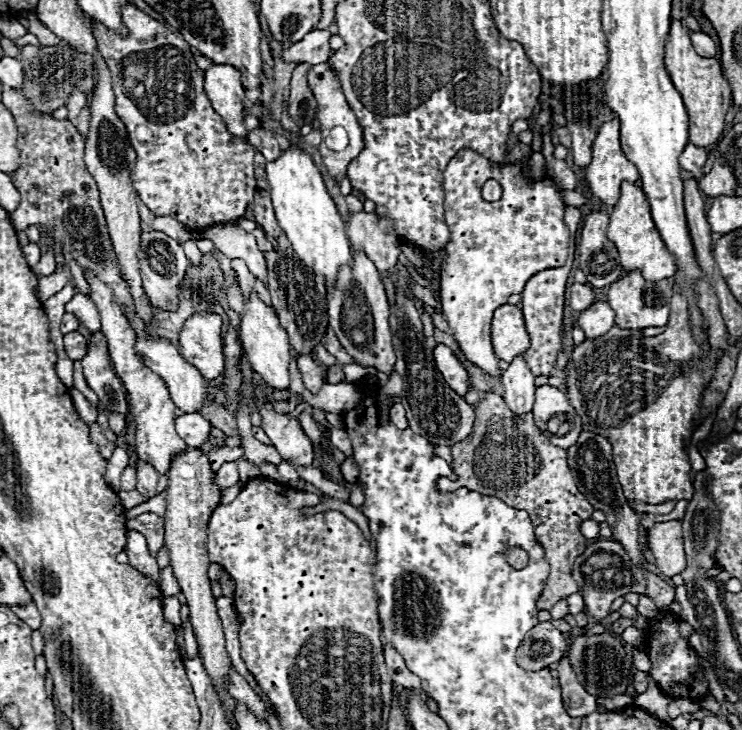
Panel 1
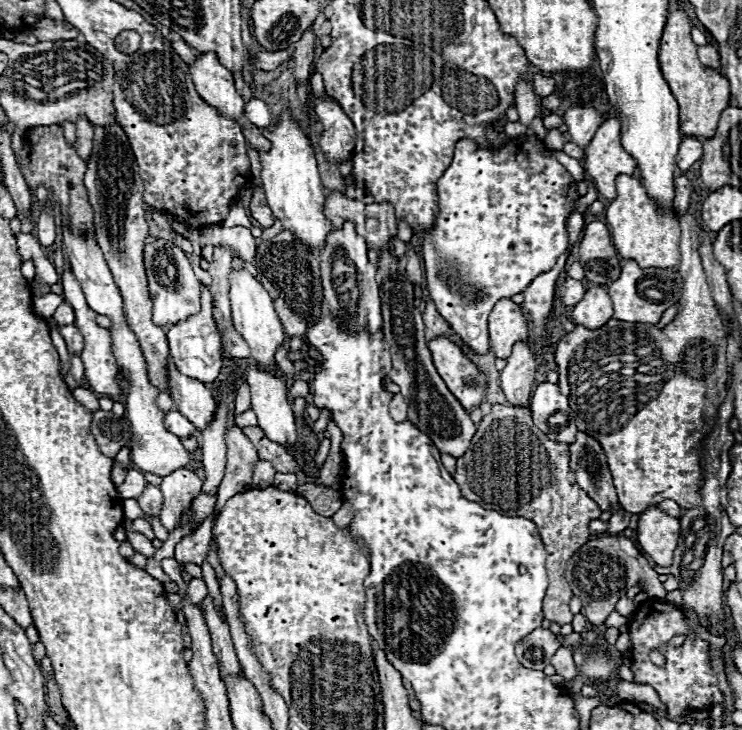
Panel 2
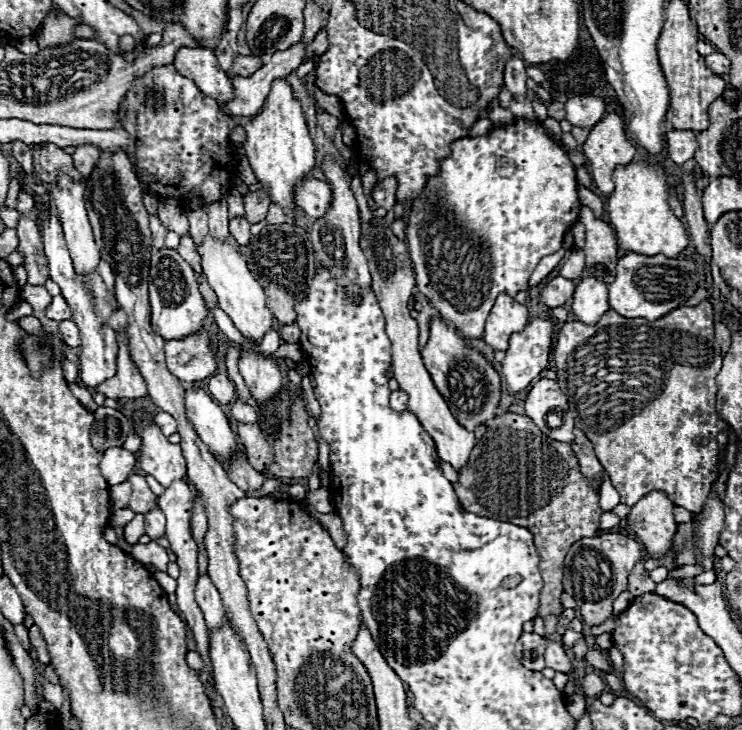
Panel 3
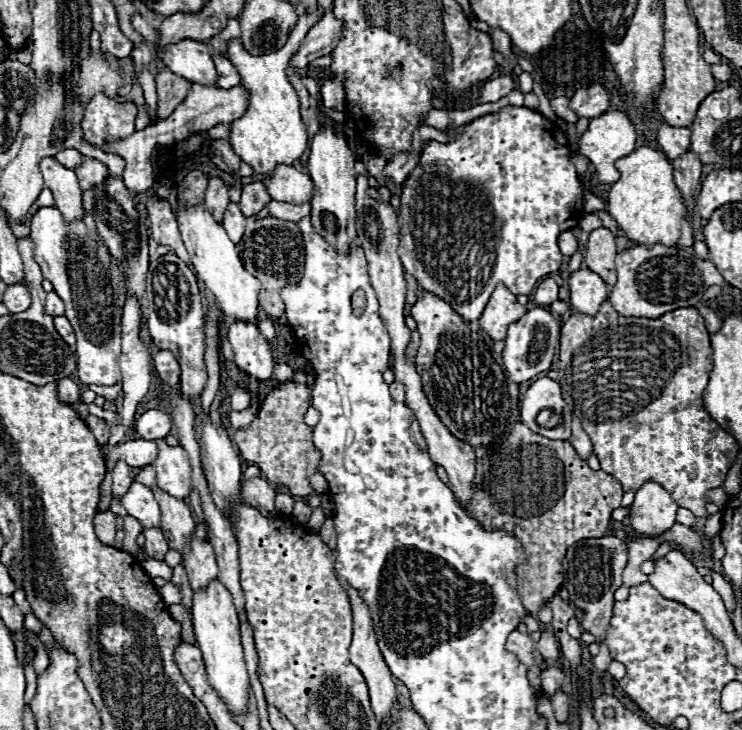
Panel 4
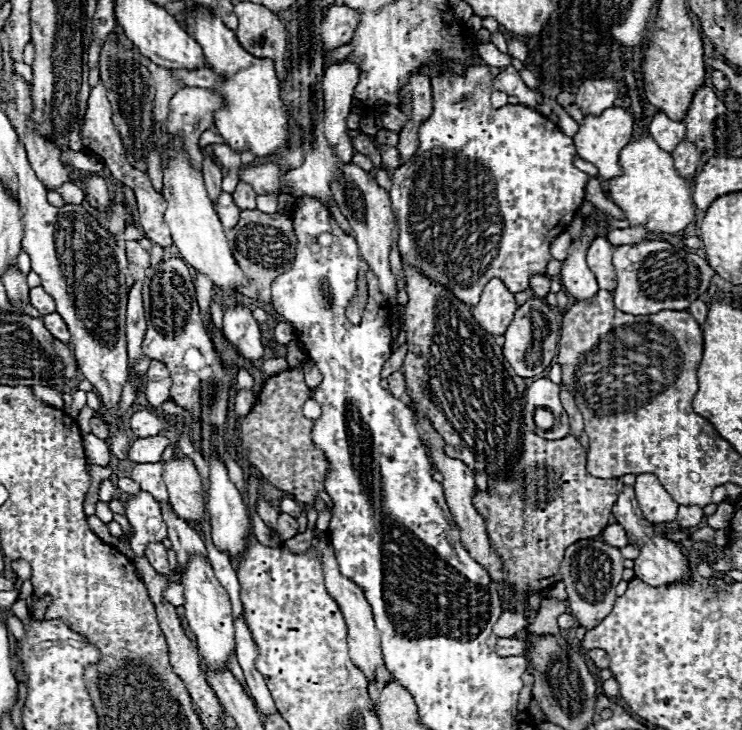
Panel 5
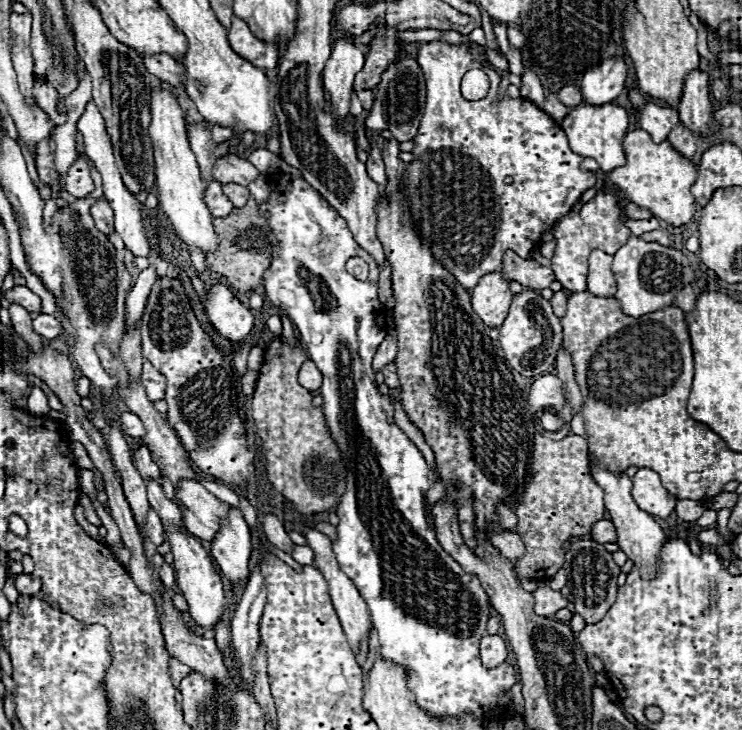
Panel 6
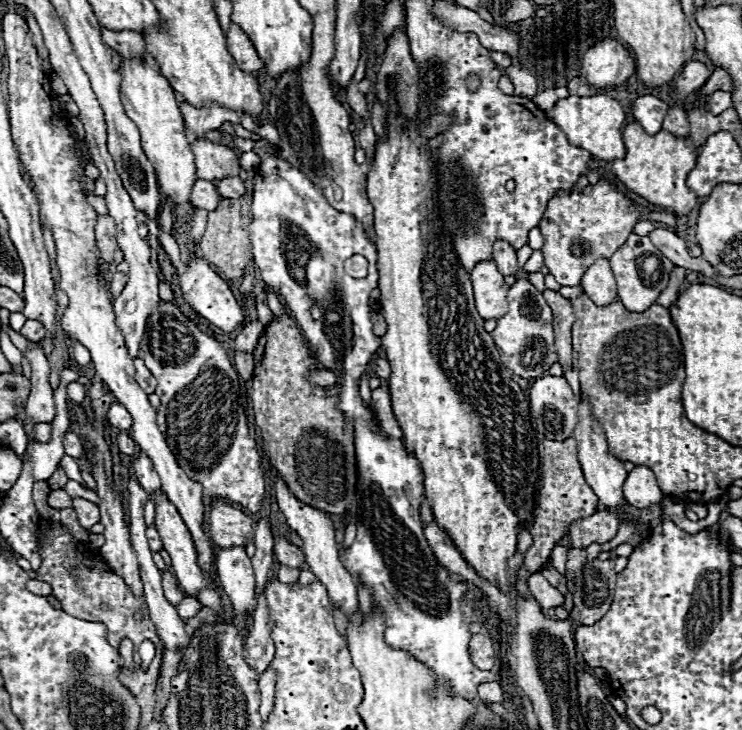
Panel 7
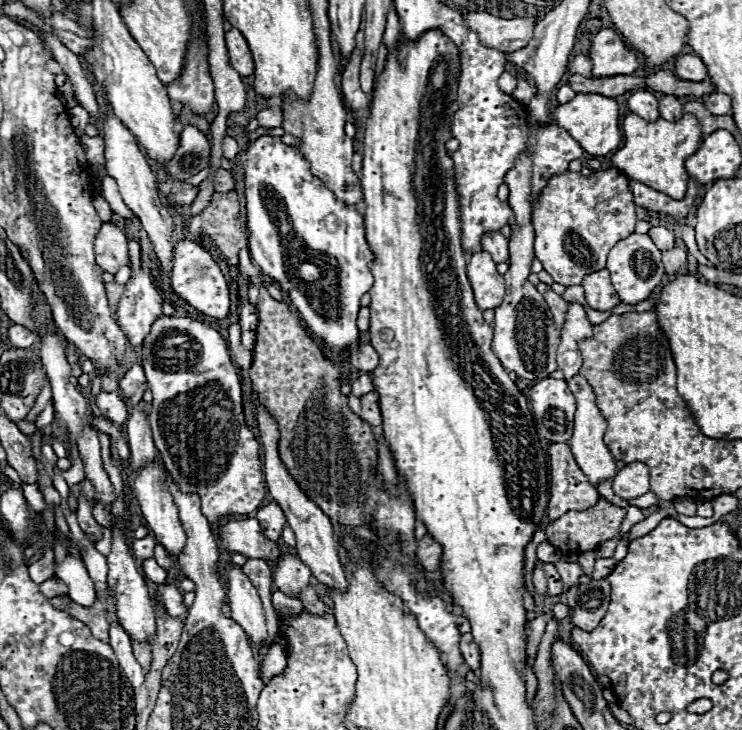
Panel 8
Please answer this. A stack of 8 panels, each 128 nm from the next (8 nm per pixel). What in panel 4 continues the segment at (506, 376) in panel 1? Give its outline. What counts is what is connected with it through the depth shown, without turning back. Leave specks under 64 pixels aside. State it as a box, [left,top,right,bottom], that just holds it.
[502,306,560,382]

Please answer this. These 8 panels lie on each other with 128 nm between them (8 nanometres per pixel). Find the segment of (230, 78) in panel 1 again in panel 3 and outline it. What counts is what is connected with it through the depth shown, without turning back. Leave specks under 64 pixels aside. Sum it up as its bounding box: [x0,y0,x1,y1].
[172,46,232,102]

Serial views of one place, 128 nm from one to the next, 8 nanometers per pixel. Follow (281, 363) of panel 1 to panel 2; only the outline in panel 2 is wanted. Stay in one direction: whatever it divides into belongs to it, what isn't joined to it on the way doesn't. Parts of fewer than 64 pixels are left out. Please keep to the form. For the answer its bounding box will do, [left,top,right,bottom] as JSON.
[228,270,284,370]

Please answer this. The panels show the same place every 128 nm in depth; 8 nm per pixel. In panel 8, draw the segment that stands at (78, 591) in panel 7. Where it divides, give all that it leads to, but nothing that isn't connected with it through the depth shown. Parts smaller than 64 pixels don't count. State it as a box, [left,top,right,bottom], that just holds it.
[66,590,152,672]

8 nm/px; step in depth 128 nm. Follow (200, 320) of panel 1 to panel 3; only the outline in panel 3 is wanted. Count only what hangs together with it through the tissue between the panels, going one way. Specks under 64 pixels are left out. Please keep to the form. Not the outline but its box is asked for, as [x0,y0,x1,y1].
[166,330,216,382]

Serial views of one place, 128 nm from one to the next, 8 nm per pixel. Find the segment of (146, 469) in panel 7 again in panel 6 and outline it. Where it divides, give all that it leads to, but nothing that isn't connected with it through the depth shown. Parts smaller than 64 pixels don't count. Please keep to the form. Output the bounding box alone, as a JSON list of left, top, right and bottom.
[146,480,182,526]

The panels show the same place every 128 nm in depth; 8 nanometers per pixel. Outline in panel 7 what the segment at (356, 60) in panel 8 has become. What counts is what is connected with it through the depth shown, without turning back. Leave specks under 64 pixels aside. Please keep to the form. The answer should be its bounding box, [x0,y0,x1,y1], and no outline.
[346,78,370,120]

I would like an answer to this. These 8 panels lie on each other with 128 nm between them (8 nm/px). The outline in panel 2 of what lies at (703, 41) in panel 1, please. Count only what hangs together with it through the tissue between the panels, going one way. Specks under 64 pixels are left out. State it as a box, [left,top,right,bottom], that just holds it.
[698,44,722,70]

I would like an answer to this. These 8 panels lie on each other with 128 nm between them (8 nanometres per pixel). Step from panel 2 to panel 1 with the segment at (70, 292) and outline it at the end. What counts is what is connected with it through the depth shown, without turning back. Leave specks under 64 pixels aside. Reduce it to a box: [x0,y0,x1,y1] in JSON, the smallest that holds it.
[82,332,128,416]

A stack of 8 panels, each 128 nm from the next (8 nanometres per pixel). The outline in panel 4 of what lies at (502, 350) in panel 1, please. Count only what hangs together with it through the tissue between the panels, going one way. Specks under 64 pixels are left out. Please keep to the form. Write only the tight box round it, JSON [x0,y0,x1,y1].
[480,284,526,340]

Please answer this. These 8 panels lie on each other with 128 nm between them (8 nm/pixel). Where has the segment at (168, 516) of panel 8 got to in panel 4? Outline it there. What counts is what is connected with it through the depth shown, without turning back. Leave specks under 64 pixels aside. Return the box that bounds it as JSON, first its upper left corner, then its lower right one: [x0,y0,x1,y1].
[192,580,248,714]

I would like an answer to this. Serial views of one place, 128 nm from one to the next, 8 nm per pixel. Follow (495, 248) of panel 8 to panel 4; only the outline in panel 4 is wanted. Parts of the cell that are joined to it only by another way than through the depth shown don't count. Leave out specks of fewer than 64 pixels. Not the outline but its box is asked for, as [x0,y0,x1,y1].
[534,278,558,306]

